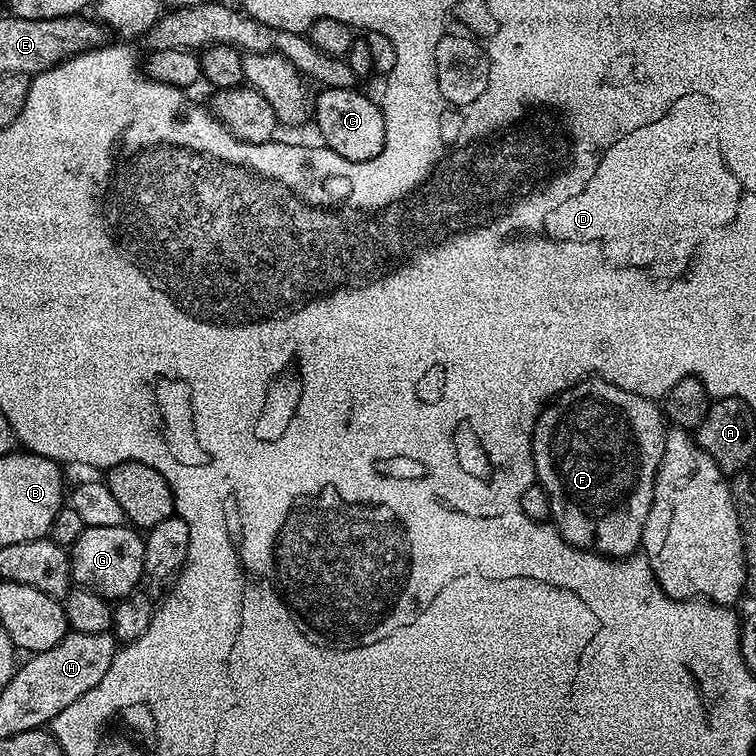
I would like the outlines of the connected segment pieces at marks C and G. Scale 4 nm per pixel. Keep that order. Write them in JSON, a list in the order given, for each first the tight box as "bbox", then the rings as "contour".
[{"bbox":[314,88,386,162],"contour":[[[324,88],[314,96],[314,124],[323,143],[350,162],[366,162],[382,150],[386,138],[384,110],[368,96],[351,88]]]},{"bbox":[70,526,145,602],"contour":[[[94,526],[85,528],[78,538],[78,542],[70,549],[72,561],[72,578],[79,587],[98,594],[109,602],[124,599],[131,592],[141,587],[140,580],[145,579],[144,575],[144,536],[132,526]]]}]

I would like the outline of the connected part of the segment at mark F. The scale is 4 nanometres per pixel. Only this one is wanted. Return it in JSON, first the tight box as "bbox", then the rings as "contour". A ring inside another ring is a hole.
{"bbox":[532,378,665,558],"contour":[[[599,378],[580,380],[572,388],[560,393],[545,407],[537,418],[536,425],[532,428],[532,461],[536,467],[536,480],[546,490],[546,498],[550,498],[551,523],[567,544],[582,548],[585,552],[599,552],[601,556],[613,558],[627,558],[641,547],[640,539],[644,533],[646,518],[650,514],[650,506],[654,498],[654,482],[660,465],[660,454],[664,449],[665,431],[665,417],[653,401],[638,394],[630,394],[626,390]]]}

